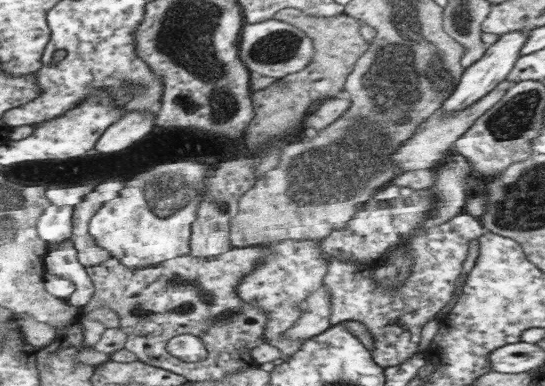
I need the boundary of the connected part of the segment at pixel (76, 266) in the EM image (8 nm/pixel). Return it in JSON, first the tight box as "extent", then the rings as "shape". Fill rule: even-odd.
{"extent":[43,239,97,311],"shape":[[[71,239],[63,243],[47,243],[45,251],[47,251],[47,255],[43,255],[45,273],[71,281],[77,287],[77,291],[67,303],[73,305],[77,311],[83,311],[91,303],[91,299],[97,297],[97,287],[93,285],[85,267],[79,263],[79,251],[75,243]]]}

